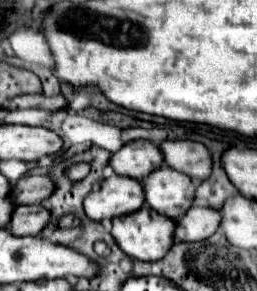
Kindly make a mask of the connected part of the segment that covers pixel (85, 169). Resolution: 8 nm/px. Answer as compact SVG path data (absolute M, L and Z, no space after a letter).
M81 162L81 164L73 164L73 166L67 168L65 174L67 174L69 180L79 182L79 180L83 180L83 178L89 174L89 164L85 164L85 162Z

